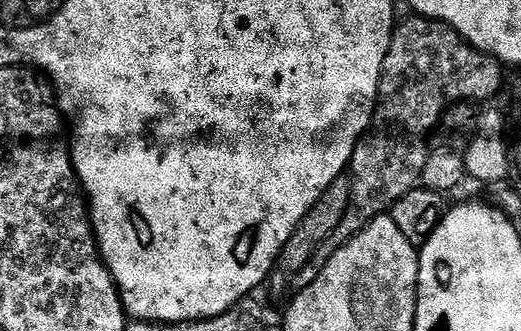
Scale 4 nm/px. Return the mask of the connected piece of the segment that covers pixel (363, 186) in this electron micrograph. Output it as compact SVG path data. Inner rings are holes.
M410 17L394 30L393 40L387 49L387 57L383 61L383 73L381 84L377 94L377 108L373 110L373 119L369 123L369 129L357 141L357 147L347 168L349 184L351 185L351 201L339 229L315 249L315 257L302 271L296 272L295 285L297 291L305 291L323 268L331 261L331 257L343 245L347 245L372 219L392 212L393 207L407 193L411 193L421 182L421 174L425 163L429 160L431 146L429 147L428 131L438 126L441 116L455 103L467 103L478 101L477 99L493 99L497 94L502 94L503 79L501 83L502 64L474 49L470 43L466 43L464 37L455 33L445 23L435 23L424 17Z

